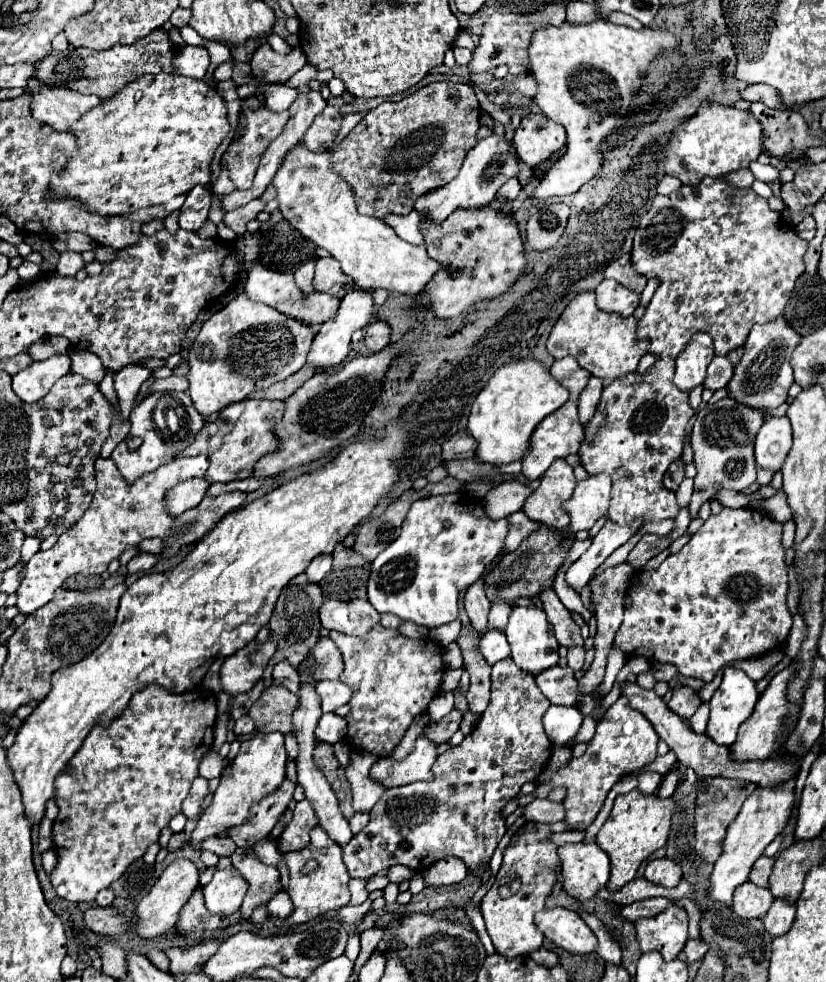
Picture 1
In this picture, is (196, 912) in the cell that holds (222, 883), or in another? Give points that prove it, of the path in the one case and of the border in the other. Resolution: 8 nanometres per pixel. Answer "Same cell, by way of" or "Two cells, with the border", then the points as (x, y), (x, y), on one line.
Two cells, with the border (202, 889), (205, 906), (211, 914), (227, 917), (232, 916), (233, 914), (235, 914), (235, 912), (239, 911)

